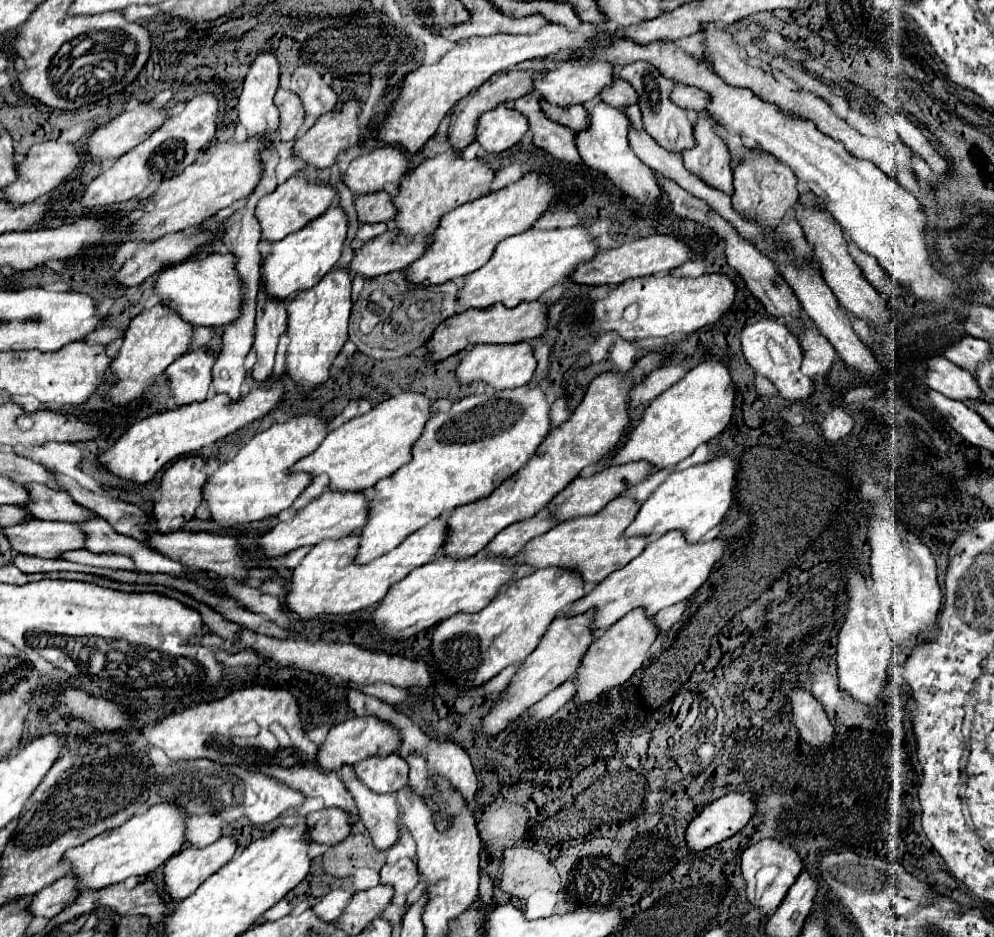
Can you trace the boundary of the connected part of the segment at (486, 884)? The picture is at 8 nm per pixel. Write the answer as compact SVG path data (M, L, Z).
M481 874L481 884L479 884L479 892L481 892L481 900L483 904L491 904L491 898L493 898L493 884L489 880L487 874Z

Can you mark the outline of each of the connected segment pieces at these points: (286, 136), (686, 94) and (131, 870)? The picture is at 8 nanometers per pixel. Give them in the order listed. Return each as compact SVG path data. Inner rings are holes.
M279 88L275 94L275 106L279 110L279 140L289 142L297 136L303 116L301 116L301 102L289 90Z
M677 84L671 90L671 102L677 104L679 108L683 108L683 110L697 110L699 112L699 110L705 108L705 104L709 102L709 98L699 88Z
M157 804L147 808L143 814L133 816L123 826L103 832L101 836L87 840L85 844L65 852L65 860L71 864L69 874L77 880L77 890L101 890L127 880L129 876L145 876L157 866L165 864L175 856L185 842L185 820L187 814L175 804Z

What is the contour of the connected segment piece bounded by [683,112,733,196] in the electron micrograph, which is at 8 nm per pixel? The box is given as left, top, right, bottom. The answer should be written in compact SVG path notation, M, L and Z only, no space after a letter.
M707 112L699 118L695 126L697 146L683 154L685 168L699 176L705 184L733 196L733 176L731 176L731 154L723 138L715 132L715 122Z

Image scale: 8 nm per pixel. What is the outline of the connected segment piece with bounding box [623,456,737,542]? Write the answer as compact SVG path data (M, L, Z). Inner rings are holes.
M717 456L705 464L675 470L667 476L667 480L641 504L641 512L637 512L635 520L623 532L625 536L645 536L655 538L671 530L679 530L687 542L699 542L703 534L721 524L731 502L735 488L737 462L731 456Z

